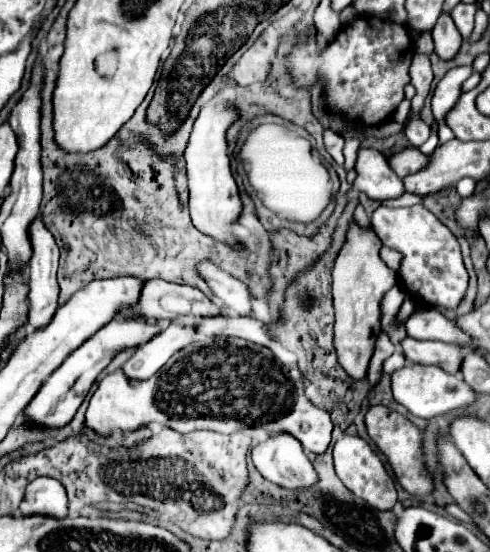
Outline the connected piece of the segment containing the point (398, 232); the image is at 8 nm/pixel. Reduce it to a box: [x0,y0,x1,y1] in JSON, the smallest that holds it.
[371,205,469,309]

